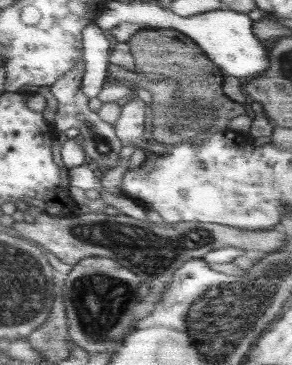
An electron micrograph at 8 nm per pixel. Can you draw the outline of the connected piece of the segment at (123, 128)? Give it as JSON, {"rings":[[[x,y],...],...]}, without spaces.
{"rings":[[[136,96],[121,104],[119,120],[113,126],[123,147],[146,147],[147,140],[143,138],[145,109],[145,102]]]}

